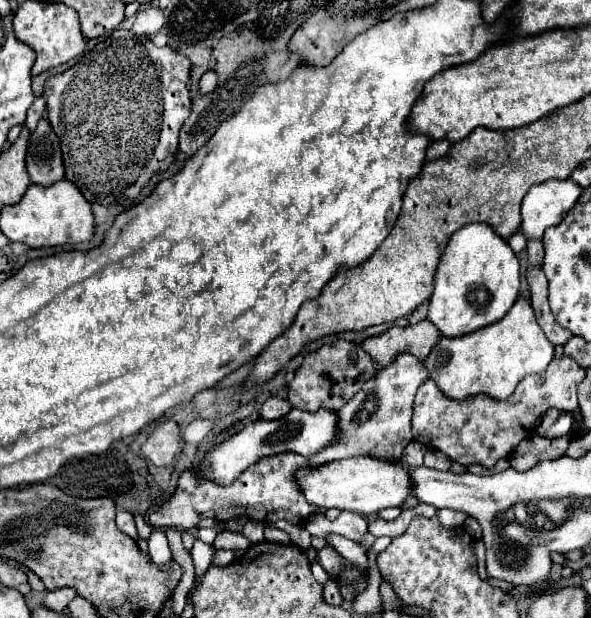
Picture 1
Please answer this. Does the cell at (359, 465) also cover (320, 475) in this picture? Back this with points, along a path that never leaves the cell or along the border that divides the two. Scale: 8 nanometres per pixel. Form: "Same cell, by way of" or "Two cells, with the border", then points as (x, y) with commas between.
Same cell, by way of (339, 475)

